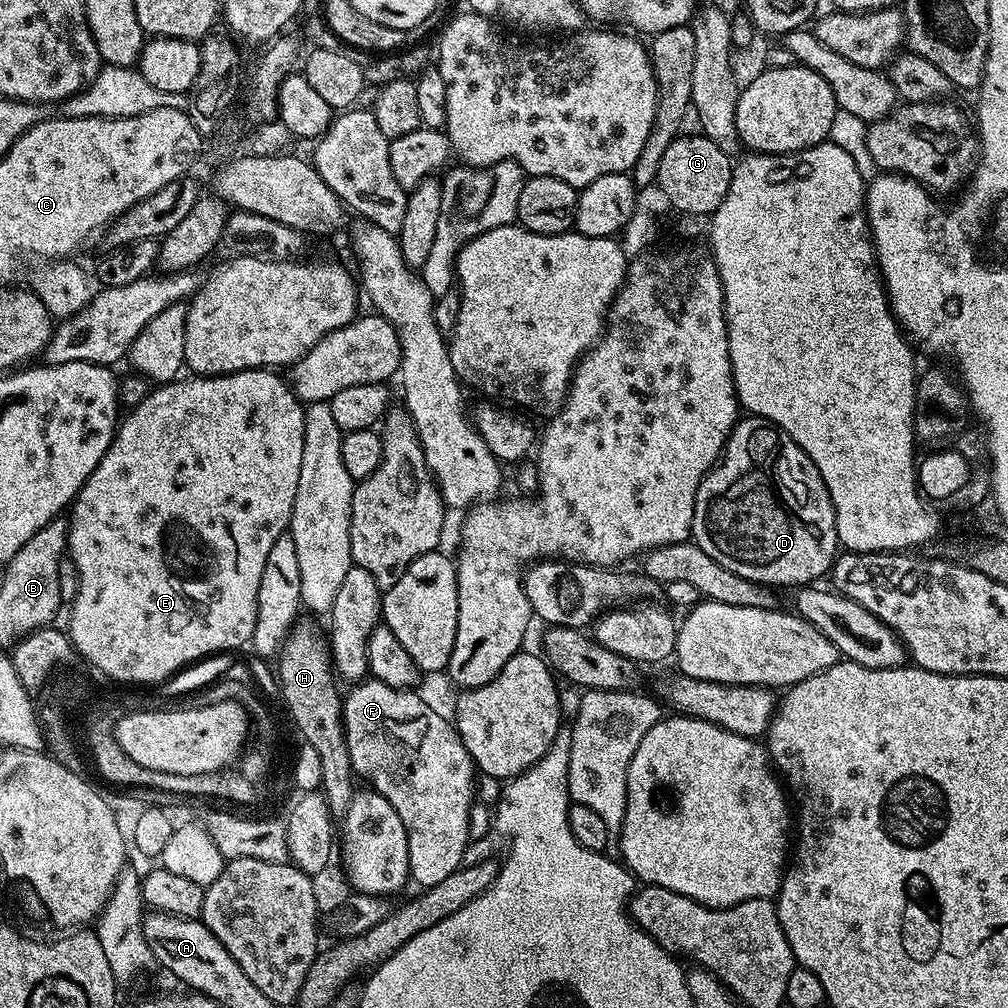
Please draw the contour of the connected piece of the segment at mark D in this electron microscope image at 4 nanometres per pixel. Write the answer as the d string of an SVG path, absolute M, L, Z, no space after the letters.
M751 414L737 419L716 466L698 486L690 536L718 566L765 586L811 585L819 576L831 573L838 559L836 511L818 466L780 428Z

